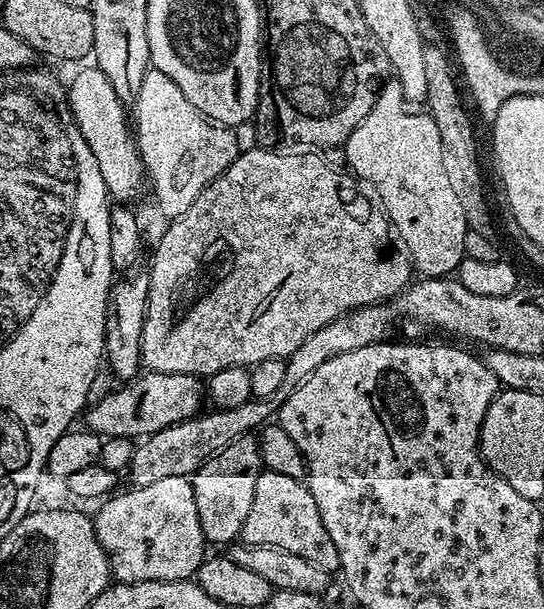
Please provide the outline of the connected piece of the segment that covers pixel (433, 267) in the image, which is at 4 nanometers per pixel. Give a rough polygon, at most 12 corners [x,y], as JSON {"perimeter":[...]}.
{"perimeter":[[387,81],[344,155],[413,269],[466,257],[440,128]]}

